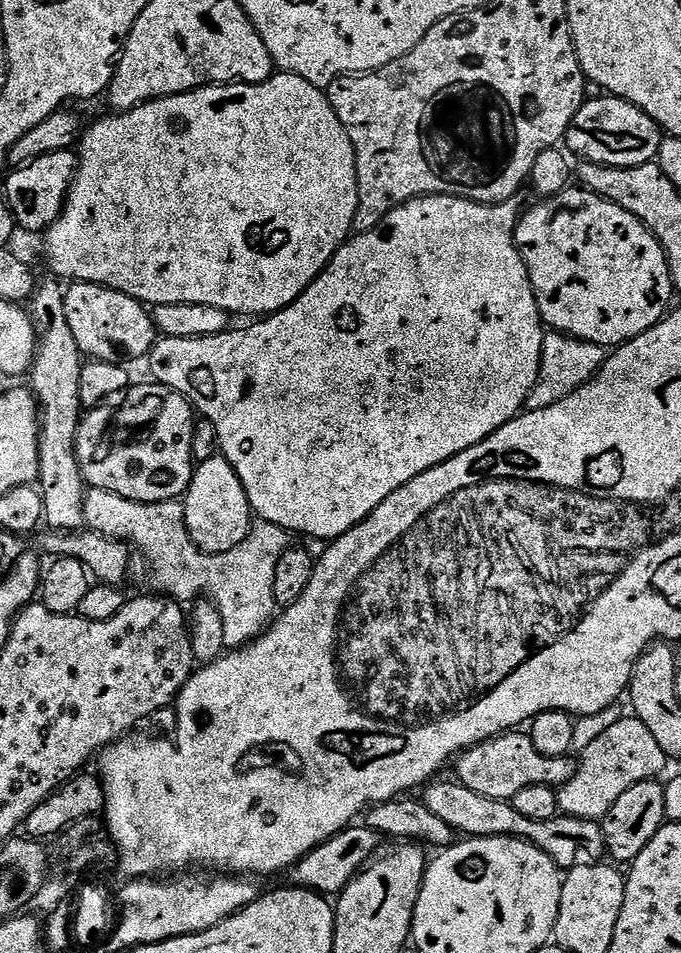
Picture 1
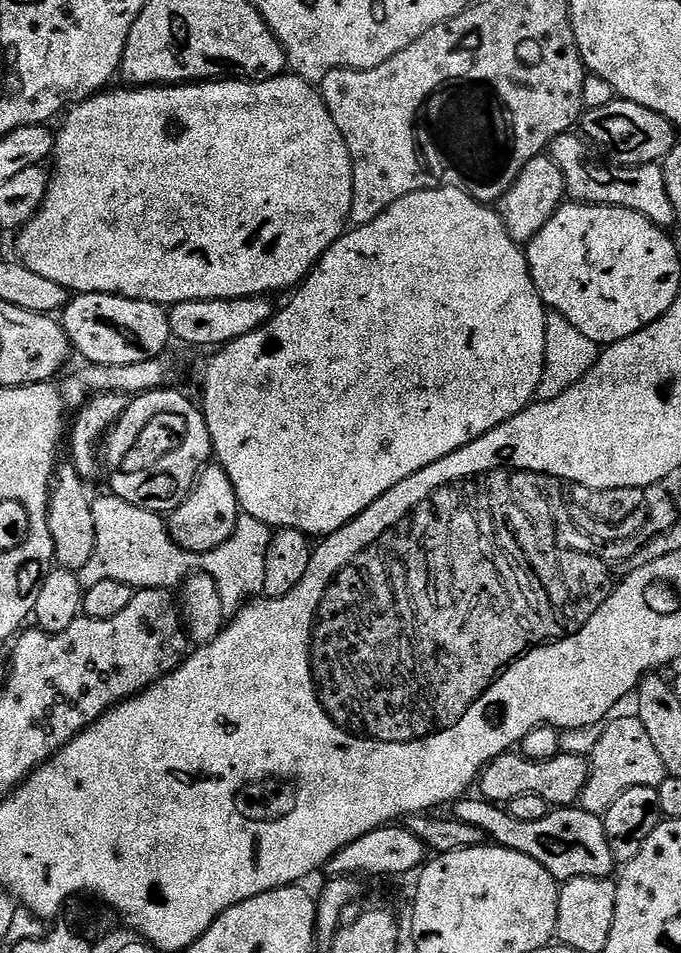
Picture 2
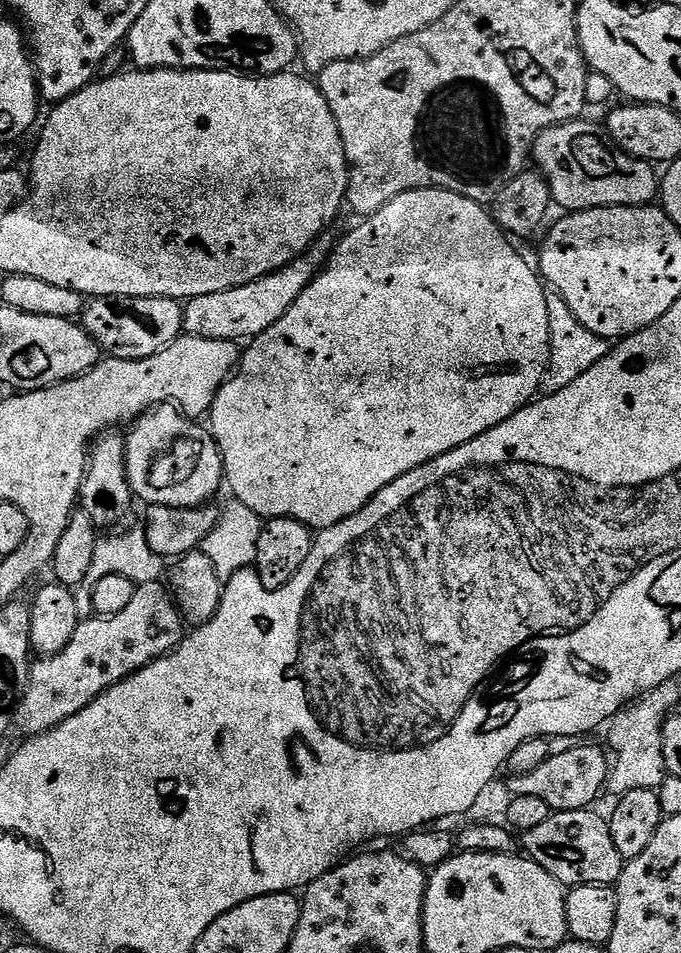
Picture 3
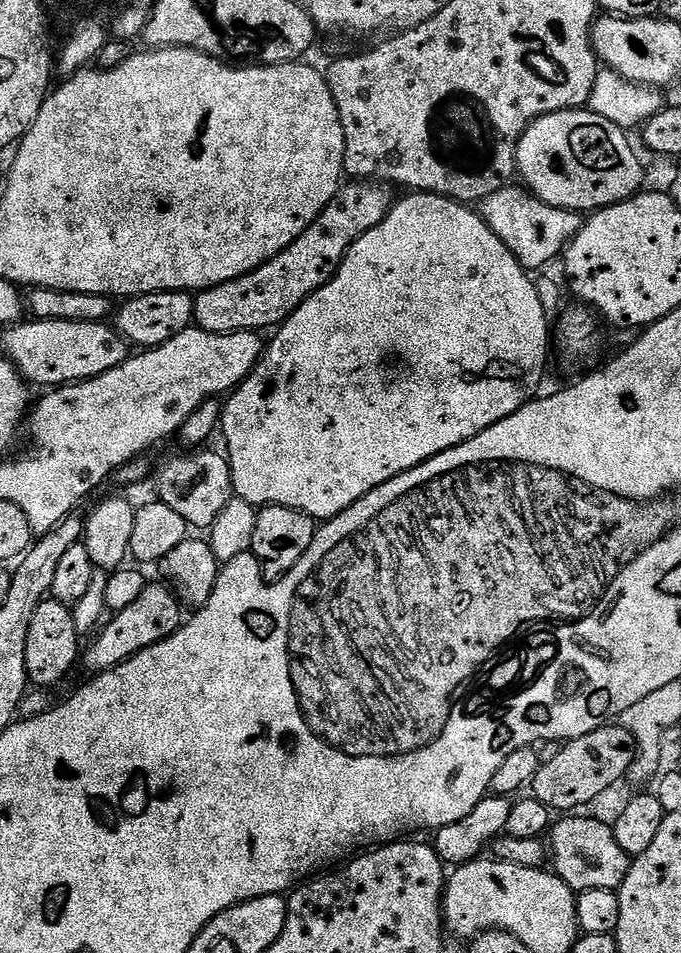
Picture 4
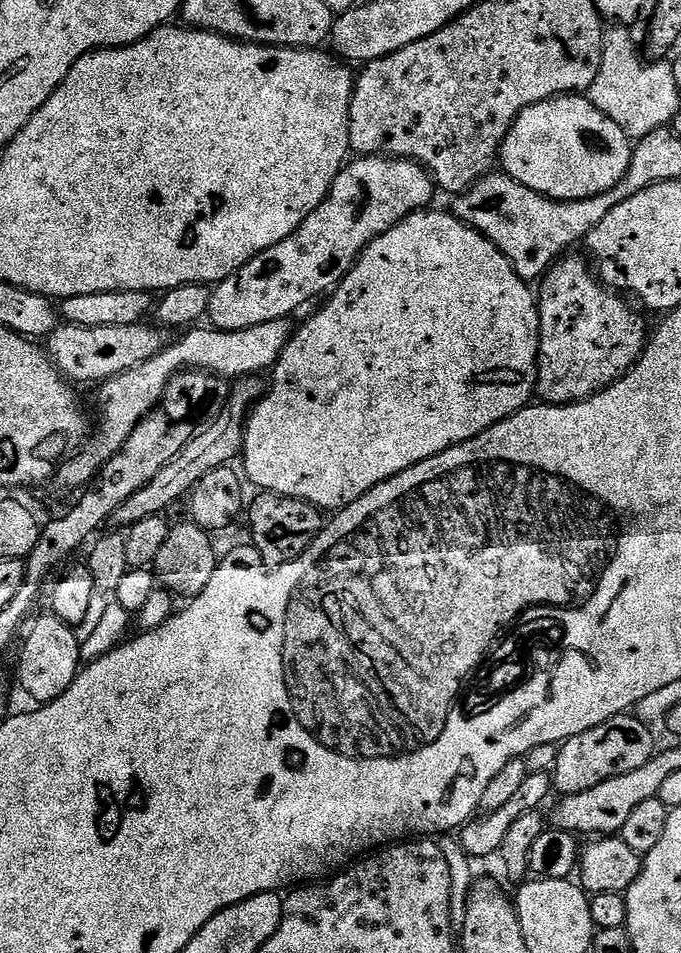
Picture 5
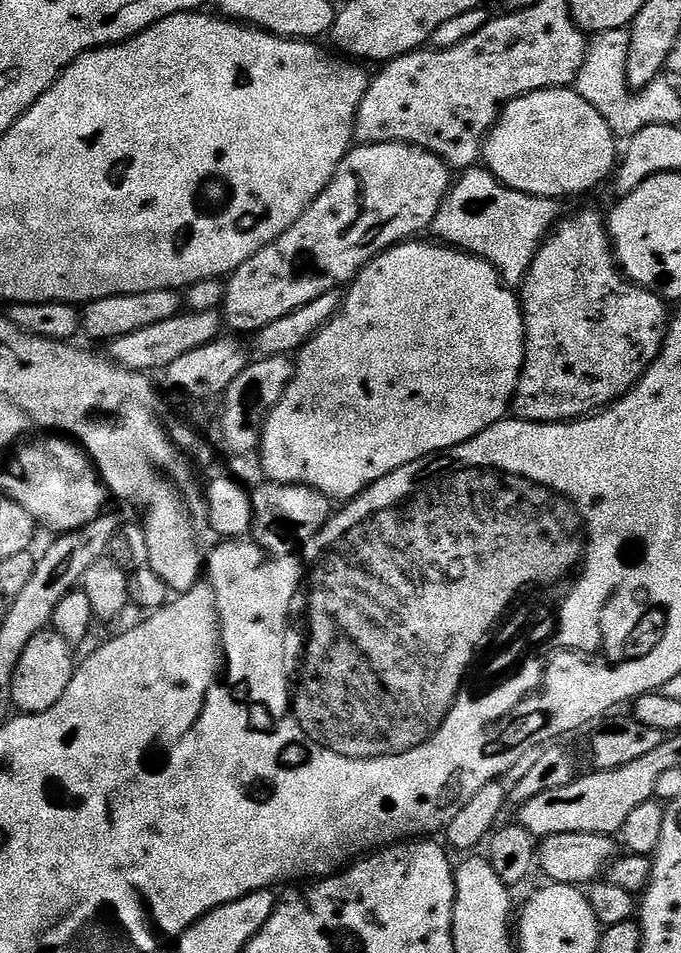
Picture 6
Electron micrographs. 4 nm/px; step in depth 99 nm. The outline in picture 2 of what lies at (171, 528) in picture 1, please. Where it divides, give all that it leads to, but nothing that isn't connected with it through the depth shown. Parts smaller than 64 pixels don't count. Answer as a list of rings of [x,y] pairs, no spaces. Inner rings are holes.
[[[108,494],[112,496],[96,496],[92,501],[94,510],[94,554],[90,554],[90,562],[86,562],[84,568],[77,572],[79,585],[85,591],[98,582],[122,582],[130,585],[133,590],[142,588],[167,588],[176,590],[183,585],[184,581],[194,572],[202,571],[210,574],[222,594],[222,606],[225,613],[235,614],[249,603],[253,598],[259,597],[264,591],[266,582],[266,550],[270,550],[273,529],[268,525],[258,522],[258,518],[241,515],[240,521],[234,526],[234,534],[222,546],[218,546],[209,552],[191,552],[178,542],[168,532],[165,517],[159,512],[151,512],[142,506],[138,506],[131,499],[123,500],[120,494]]]

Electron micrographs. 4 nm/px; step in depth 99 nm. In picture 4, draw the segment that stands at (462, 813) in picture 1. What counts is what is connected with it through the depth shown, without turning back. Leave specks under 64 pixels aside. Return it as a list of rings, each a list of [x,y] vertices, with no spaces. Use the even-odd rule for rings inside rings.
[[[565,815],[551,825],[551,867],[562,878],[562,882],[566,882],[566,886],[570,886],[577,894],[586,890],[619,890],[626,874],[632,869],[632,860],[626,850],[618,846],[618,838],[614,838],[611,823],[603,824],[600,820],[580,815]]]

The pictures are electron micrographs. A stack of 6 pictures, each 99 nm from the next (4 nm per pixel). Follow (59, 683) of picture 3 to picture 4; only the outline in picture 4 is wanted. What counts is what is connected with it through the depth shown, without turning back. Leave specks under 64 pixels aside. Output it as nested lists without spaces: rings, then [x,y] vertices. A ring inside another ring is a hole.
[[[145,583],[142,594],[138,594],[138,598],[134,598],[134,602],[130,602],[130,606],[126,606],[126,610],[115,613],[111,617],[112,621],[108,620],[95,633],[96,641],[89,648],[87,645],[82,656],[82,664],[89,668],[89,673],[95,674],[110,670],[134,654],[162,642],[170,634],[174,634],[180,629],[182,605],[177,600],[175,591],[167,583],[164,584]]]

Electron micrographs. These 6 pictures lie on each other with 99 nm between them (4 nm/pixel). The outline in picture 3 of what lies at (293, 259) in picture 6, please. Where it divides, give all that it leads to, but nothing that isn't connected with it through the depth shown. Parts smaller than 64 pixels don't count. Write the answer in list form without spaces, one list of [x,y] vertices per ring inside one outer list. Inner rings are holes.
[[[325,234],[308,249],[304,255],[291,260],[284,268],[272,272],[269,276],[258,278],[246,286],[222,290],[218,294],[202,294],[184,304],[184,332],[198,338],[218,338],[219,340],[243,341],[243,336],[255,338],[261,336],[278,318],[298,302],[298,294],[310,286],[316,273],[324,267],[333,247],[331,235]]]

